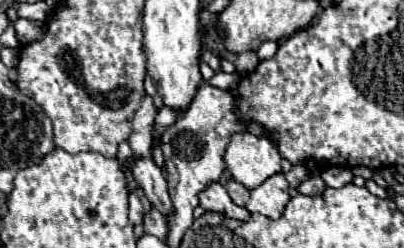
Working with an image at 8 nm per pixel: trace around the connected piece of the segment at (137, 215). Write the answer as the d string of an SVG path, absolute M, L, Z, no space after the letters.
M129 195L129 221L131 221L131 225L139 225L139 223L143 223L143 207L141 207L141 201L139 201L139 197L137 195Z

